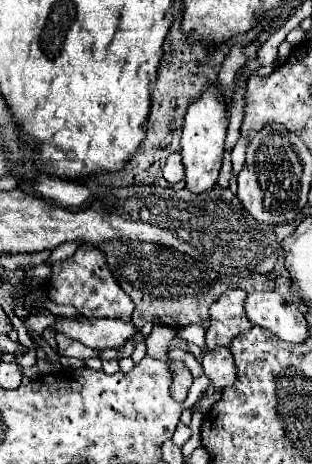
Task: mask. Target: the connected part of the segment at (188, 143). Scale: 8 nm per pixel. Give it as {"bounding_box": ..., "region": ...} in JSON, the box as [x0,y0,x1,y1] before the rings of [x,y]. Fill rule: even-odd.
{"bounding_box":[181,84,227,194],"region":[[[211,84],[205,94],[189,106],[189,112],[183,122],[183,134],[181,134],[181,156],[185,166],[185,188],[193,194],[207,192],[215,186],[221,160],[223,160],[223,142],[227,134],[227,106],[221,102],[221,94],[217,90],[217,84]]]}

